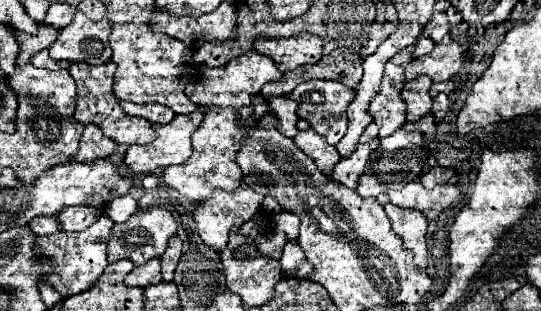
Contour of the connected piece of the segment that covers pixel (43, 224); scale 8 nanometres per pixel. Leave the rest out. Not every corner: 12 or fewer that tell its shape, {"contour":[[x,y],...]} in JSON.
{"contour":[[36,217],[28,223],[34,235],[60,231],[54,217]]}

